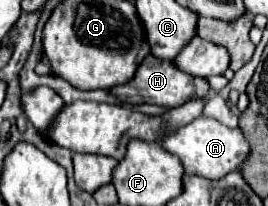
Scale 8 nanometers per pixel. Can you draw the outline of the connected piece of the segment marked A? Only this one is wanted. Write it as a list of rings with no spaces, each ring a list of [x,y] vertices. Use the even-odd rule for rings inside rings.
[[[199,116],[185,126],[165,132],[165,136],[161,138],[161,146],[167,152],[179,156],[185,174],[195,174],[203,178],[223,178],[225,174],[229,174],[229,170],[239,170],[241,162],[249,154],[249,144],[241,128],[229,128],[217,122],[215,118],[207,118],[207,116]]]

